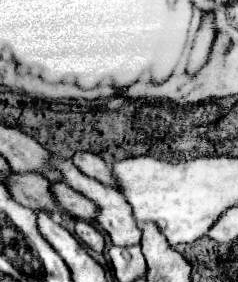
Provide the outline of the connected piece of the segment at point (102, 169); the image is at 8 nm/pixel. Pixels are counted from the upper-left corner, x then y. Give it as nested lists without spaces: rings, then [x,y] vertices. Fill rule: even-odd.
[[[76,152],[72,162],[76,164],[76,168],[82,174],[86,174],[86,176],[102,182],[102,184],[108,184],[108,186],[116,188],[116,178],[112,176],[112,168],[100,156],[96,156],[92,152]]]

